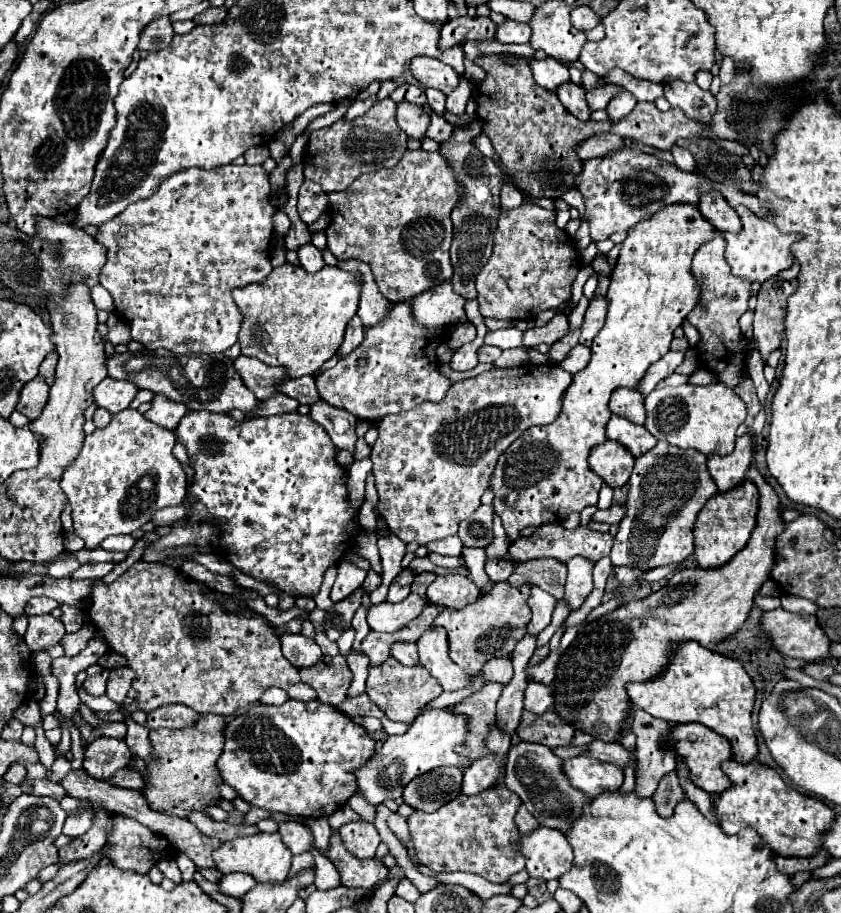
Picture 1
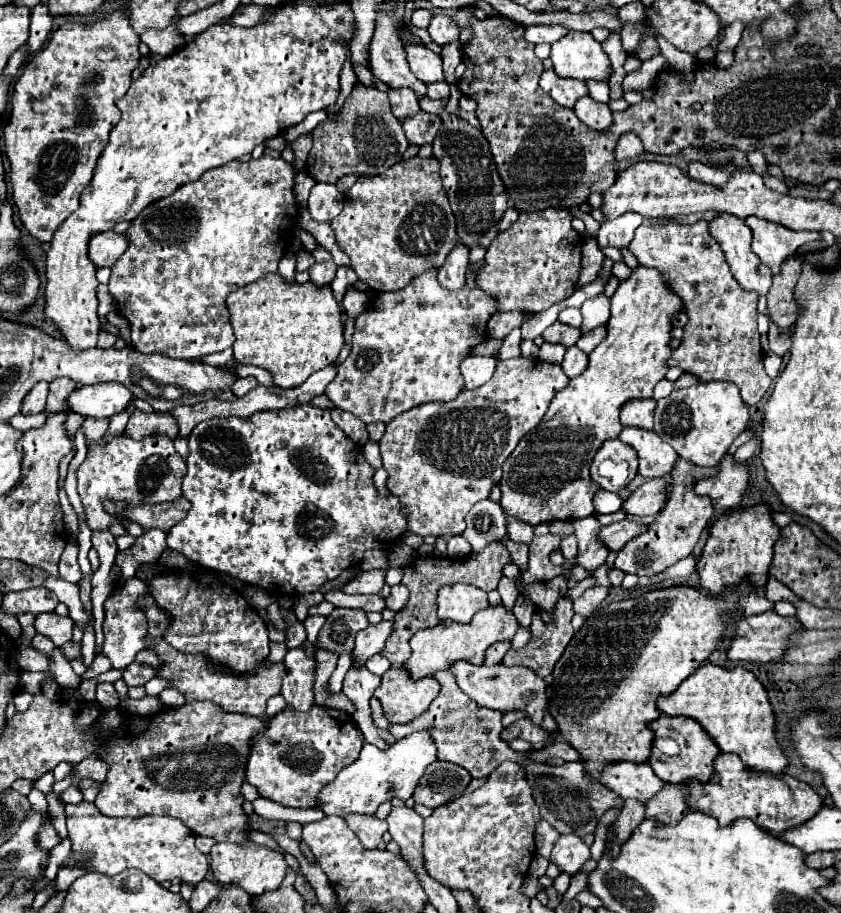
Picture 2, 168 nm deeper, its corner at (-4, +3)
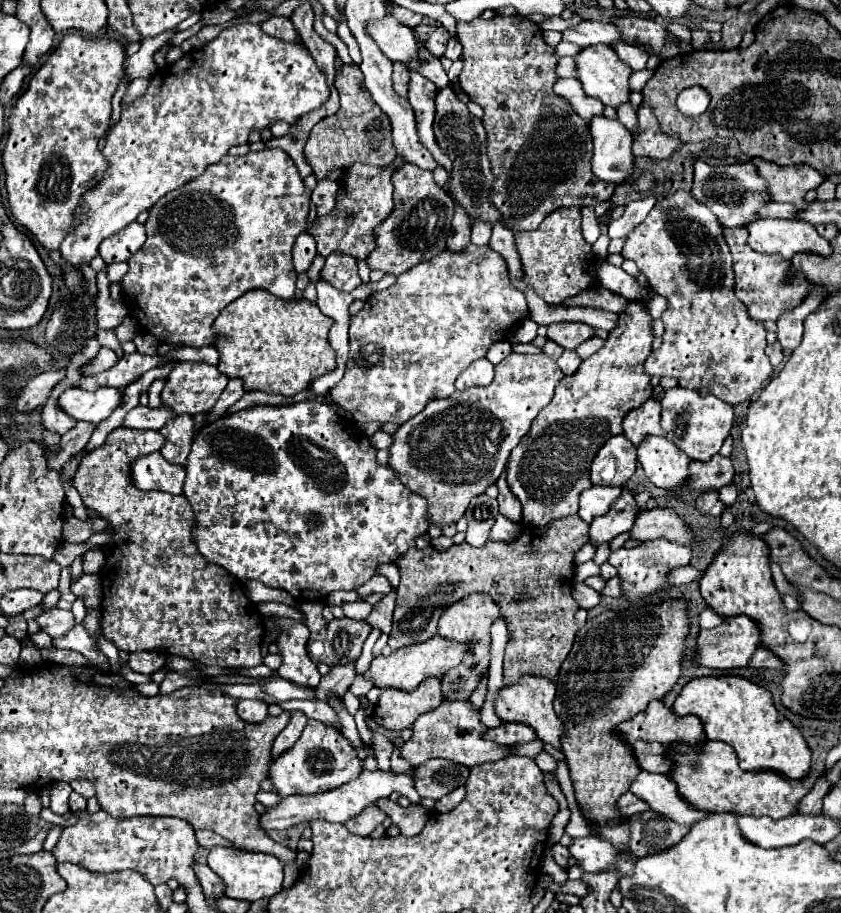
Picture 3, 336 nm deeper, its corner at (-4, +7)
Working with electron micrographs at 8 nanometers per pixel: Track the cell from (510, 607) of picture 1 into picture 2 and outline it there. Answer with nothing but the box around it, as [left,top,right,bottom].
[404,604,520,678]

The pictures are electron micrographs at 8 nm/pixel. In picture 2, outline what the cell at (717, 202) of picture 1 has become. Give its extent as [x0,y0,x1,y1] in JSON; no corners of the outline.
[708,214,772,294]

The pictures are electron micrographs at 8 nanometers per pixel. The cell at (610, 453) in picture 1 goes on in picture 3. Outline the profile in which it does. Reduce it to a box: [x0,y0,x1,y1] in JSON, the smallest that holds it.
[590,436,636,486]

